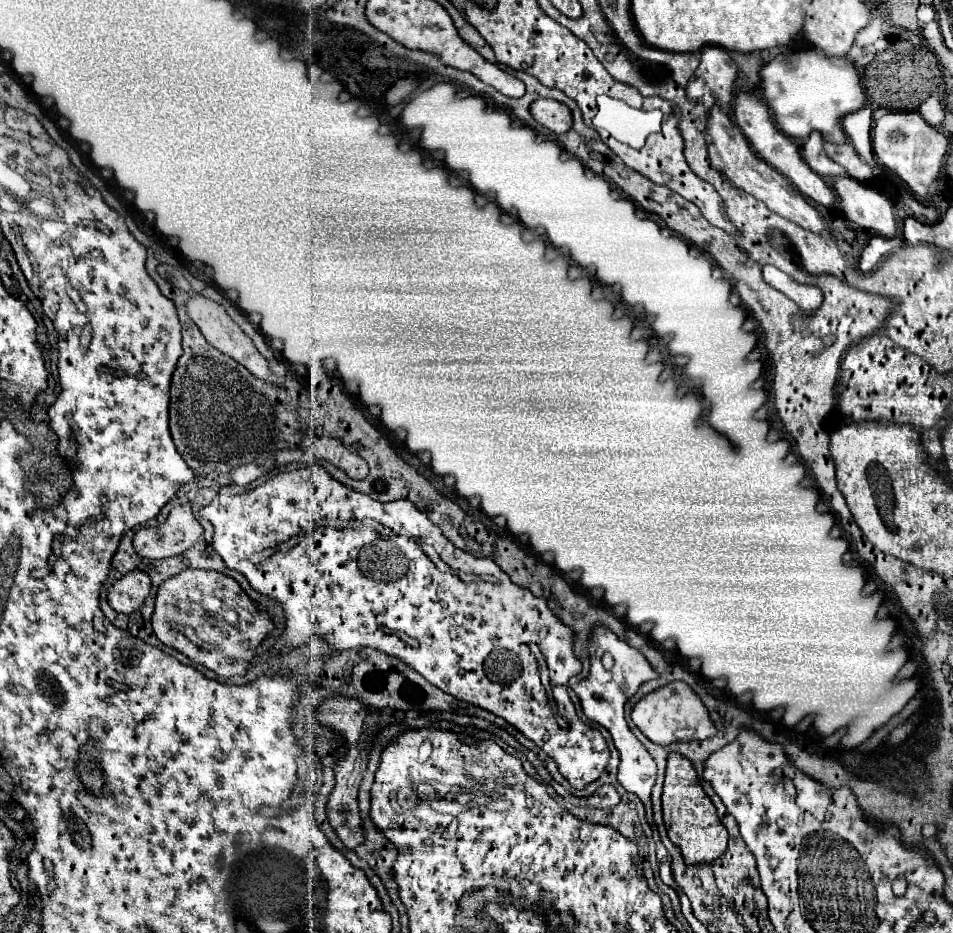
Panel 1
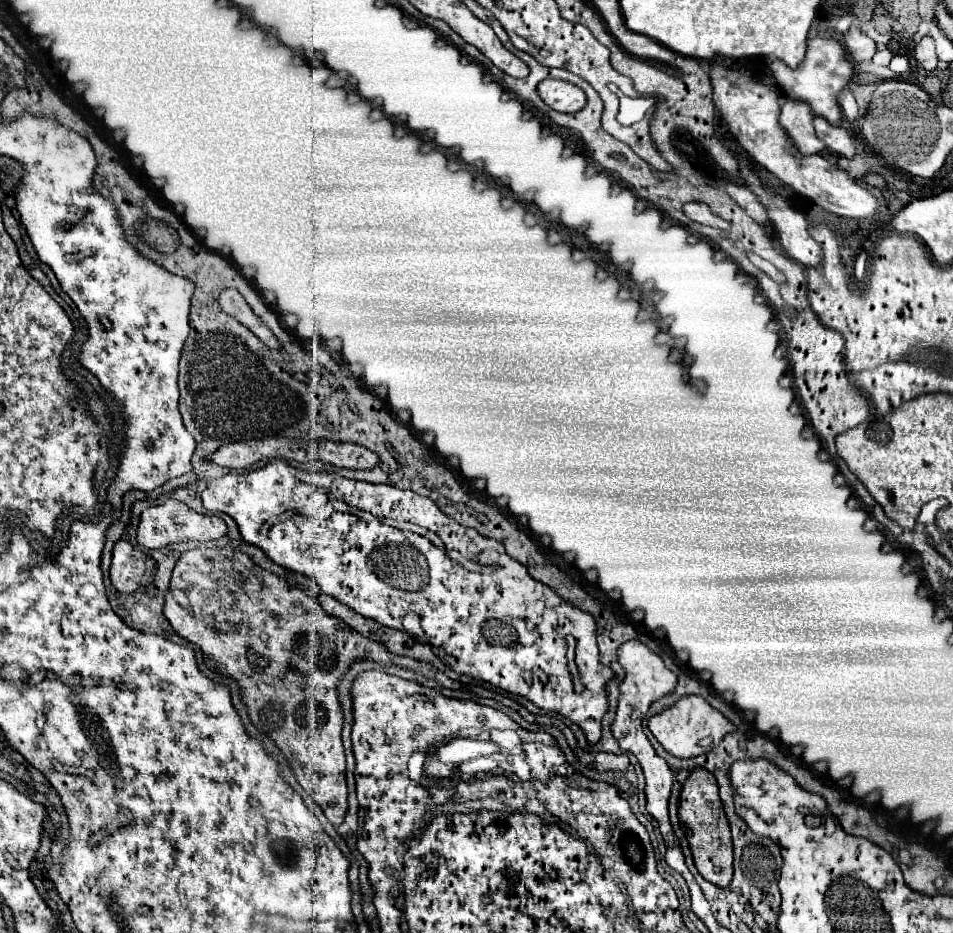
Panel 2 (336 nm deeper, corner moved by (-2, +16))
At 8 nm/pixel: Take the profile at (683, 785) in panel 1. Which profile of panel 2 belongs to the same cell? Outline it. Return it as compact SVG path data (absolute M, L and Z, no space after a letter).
M694 768L680 790L678 818L690 828L690 850L698 872L712 884L726 888L732 880L732 838L730 826L722 810L718 796L718 784L714 776L704 768Z

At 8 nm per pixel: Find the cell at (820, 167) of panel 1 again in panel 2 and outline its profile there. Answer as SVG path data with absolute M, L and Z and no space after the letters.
M782 100L782 110L780 110L780 124L788 132L788 136L794 140L798 150L802 154L818 154L826 150L826 144L816 136L814 132L814 114L806 102L800 100Z

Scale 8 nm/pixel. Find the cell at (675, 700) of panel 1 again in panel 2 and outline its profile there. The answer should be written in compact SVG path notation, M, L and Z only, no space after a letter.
M702 696L680 698L676 704L664 708L660 714L652 716L648 720L648 728L654 734L654 738L666 748L666 752L670 752L678 758L692 758L692 756L702 754L702 746L698 744L698 740L704 736L712 736L714 744L718 744L724 738L724 734L736 730L736 726L722 712L718 712L716 708L706 704L706 700L702 700Z

